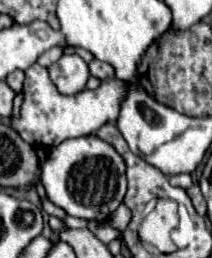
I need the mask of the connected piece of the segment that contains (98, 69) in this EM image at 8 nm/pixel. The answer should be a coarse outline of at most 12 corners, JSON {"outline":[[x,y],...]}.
{"outline":[[101,60],[89,64],[89,72],[99,80],[115,76],[113,66]]}

